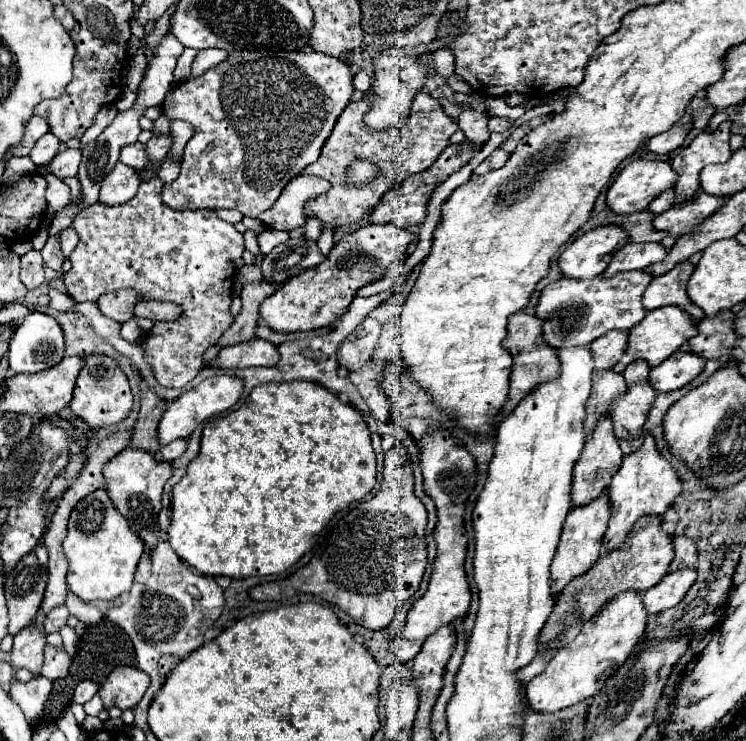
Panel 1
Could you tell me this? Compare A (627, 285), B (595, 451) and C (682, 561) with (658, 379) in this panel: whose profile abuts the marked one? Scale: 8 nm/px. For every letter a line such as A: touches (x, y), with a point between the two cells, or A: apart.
A: apart
B: apart
C: apart

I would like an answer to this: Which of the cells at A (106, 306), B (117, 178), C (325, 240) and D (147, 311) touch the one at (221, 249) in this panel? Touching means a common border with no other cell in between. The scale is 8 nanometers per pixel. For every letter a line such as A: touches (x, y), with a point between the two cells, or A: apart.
A: touches (122, 289)
B: touches (121, 202)
C: apart
D: touches (166, 301)

